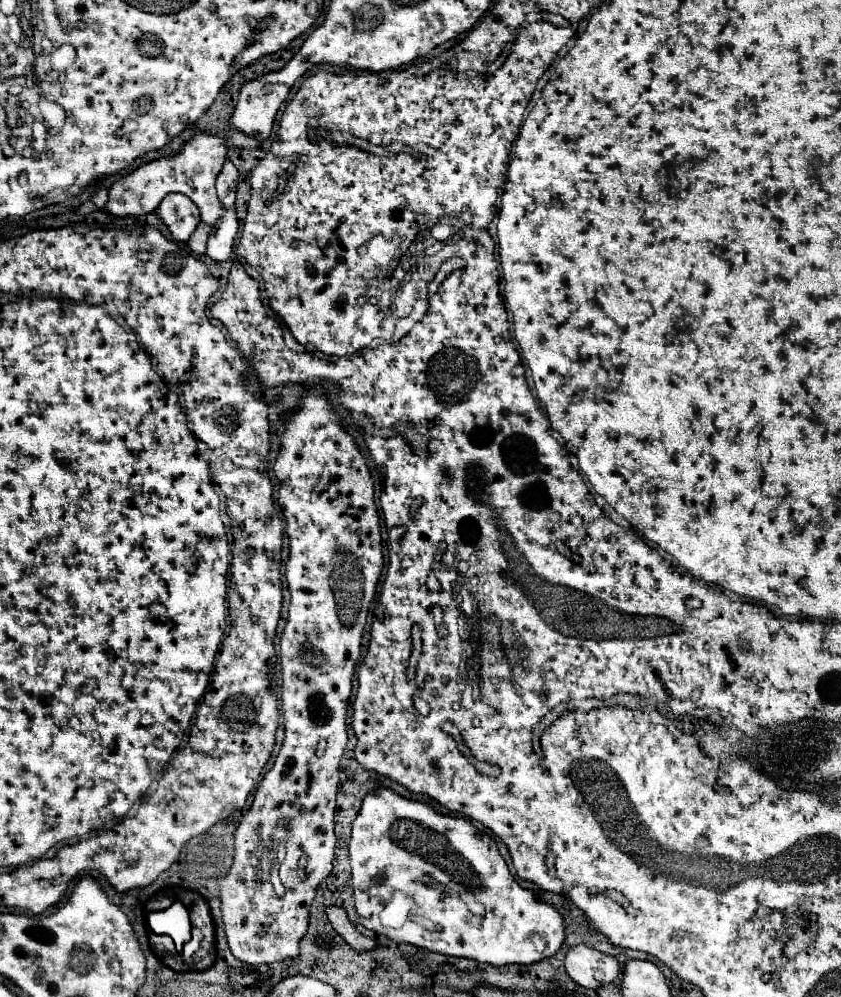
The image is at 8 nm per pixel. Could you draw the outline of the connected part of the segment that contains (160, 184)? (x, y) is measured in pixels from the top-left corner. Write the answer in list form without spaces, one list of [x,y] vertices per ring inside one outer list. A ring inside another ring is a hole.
[[[195,131],[193,137],[181,149],[181,153],[145,163],[117,179],[109,189],[109,201],[105,205],[105,211],[113,217],[139,217],[153,213],[165,195],[173,192],[183,193],[199,207],[201,221],[215,226],[224,212],[216,194],[216,178],[222,167],[235,167],[227,160],[227,150],[223,146],[223,137],[211,137]]]

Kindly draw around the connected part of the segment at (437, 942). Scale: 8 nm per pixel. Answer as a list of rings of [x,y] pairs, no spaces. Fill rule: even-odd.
[[[377,789],[373,793],[369,793],[365,799],[363,799],[363,805],[361,805],[361,811],[359,815],[355,817],[353,821],[353,829],[351,829],[351,841],[349,841],[349,861],[351,861],[351,885],[353,885],[353,899],[355,899],[355,909],[357,909],[357,915],[361,917],[361,925],[379,933],[379,935],[385,935],[389,937],[391,941],[397,941],[397,943],[409,943],[409,945],[415,945],[415,947],[421,947],[421,949],[427,949],[427,951],[433,951],[433,953],[441,953],[441,955],[453,955],[453,957],[465,957],[465,959],[473,959],[477,963],[489,963],[489,965],[495,965],[495,967],[503,967],[503,965],[511,965],[511,963],[517,963],[517,965],[531,965],[535,961],[543,961],[547,959],[549,955],[553,955],[555,951],[559,951],[559,947],[563,945],[565,941],[565,925],[563,925],[563,917],[555,911],[555,907],[539,901],[535,897],[533,891],[529,889],[523,889],[519,887],[519,883],[513,879],[513,875],[509,873],[509,867],[507,863],[503,861],[501,853],[497,851],[497,843],[493,837],[489,837],[487,833],[483,833],[483,837],[479,837],[479,831],[473,823],[469,823],[467,819],[457,819],[457,817],[451,817],[451,815],[441,815],[437,811],[433,811],[429,805],[421,803],[421,801],[409,801],[409,799],[403,799],[399,797],[397,793],[393,793],[391,789]],[[423,879],[429,879],[429,881],[435,881],[435,883],[441,883],[441,889],[437,887],[431,887],[431,885],[421,885]],[[463,897],[471,897],[475,903],[479,903],[483,907],[483,913],[475,913],[471,911],[469,907],[469,901],[465,903]]]

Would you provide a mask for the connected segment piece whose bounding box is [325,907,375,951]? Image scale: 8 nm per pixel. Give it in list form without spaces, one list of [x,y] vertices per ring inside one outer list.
[[[327,907],[327,919],[331,927],[341,935],[341,939],[353,949],[353,951],[371,951],[375,949],[375,941],[369,937],[363,937],[355,925],[347,919],[347,913],[343,907]]]

